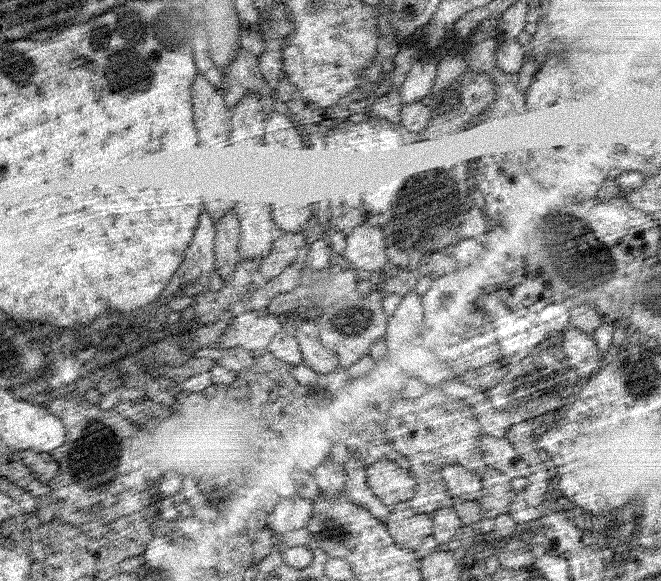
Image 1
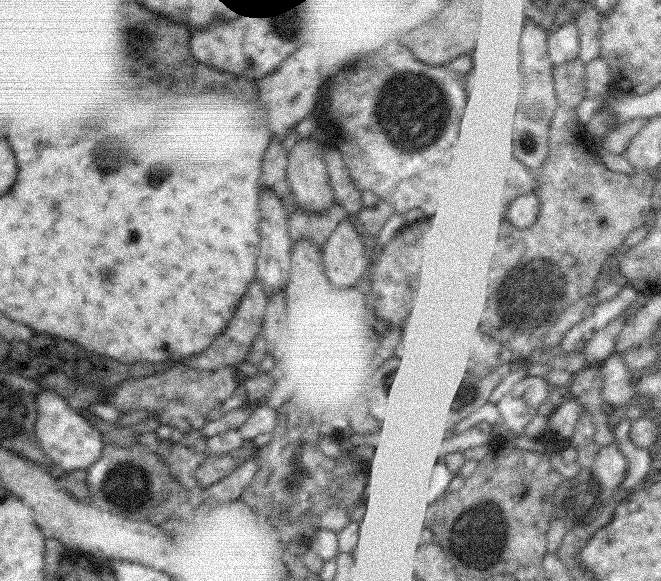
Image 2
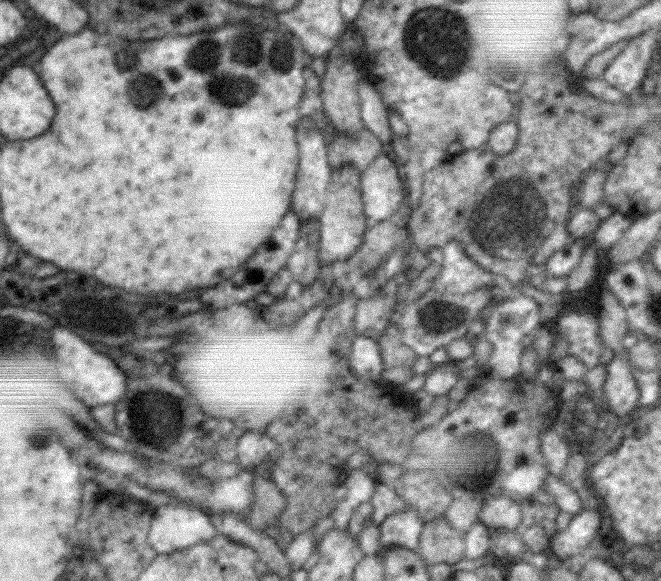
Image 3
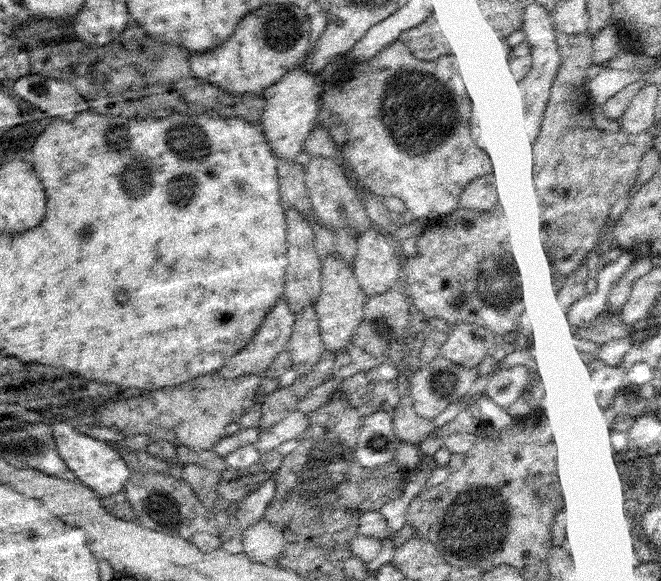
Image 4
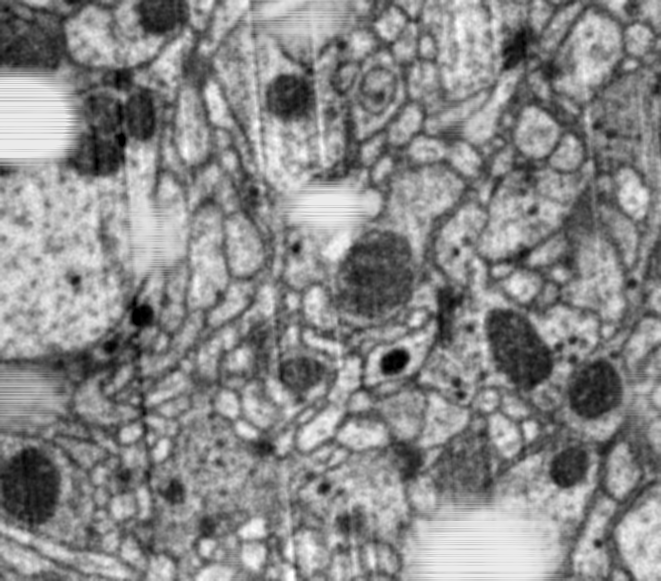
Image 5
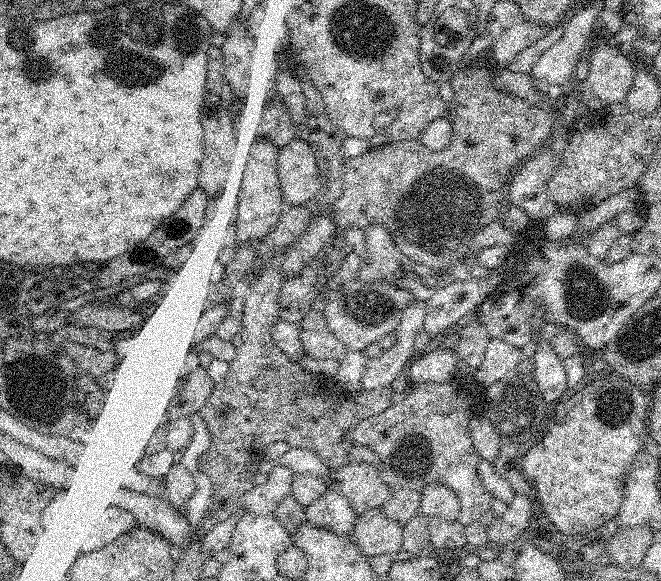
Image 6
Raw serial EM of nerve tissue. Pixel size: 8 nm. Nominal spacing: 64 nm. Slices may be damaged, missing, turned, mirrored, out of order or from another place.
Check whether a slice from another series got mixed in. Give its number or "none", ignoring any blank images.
none

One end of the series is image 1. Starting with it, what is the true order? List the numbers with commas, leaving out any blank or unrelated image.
1, 5, 6, 3, 2, 4

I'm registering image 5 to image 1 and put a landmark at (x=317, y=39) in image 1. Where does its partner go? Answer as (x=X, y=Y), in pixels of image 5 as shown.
(x=285, y=126)

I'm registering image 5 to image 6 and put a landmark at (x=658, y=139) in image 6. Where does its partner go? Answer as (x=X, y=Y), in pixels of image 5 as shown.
(x=579, y=192)

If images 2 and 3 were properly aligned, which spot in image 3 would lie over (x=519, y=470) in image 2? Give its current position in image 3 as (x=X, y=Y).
(x=515, y=397)

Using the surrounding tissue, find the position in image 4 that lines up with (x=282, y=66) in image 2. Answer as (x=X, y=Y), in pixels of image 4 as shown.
(x=279, y=74)

